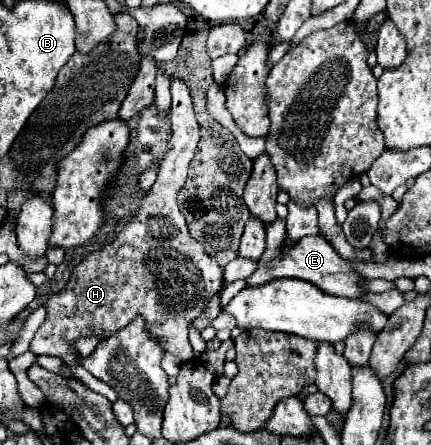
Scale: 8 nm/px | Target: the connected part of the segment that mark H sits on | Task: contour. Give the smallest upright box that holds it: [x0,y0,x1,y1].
[31,79,223,367]

